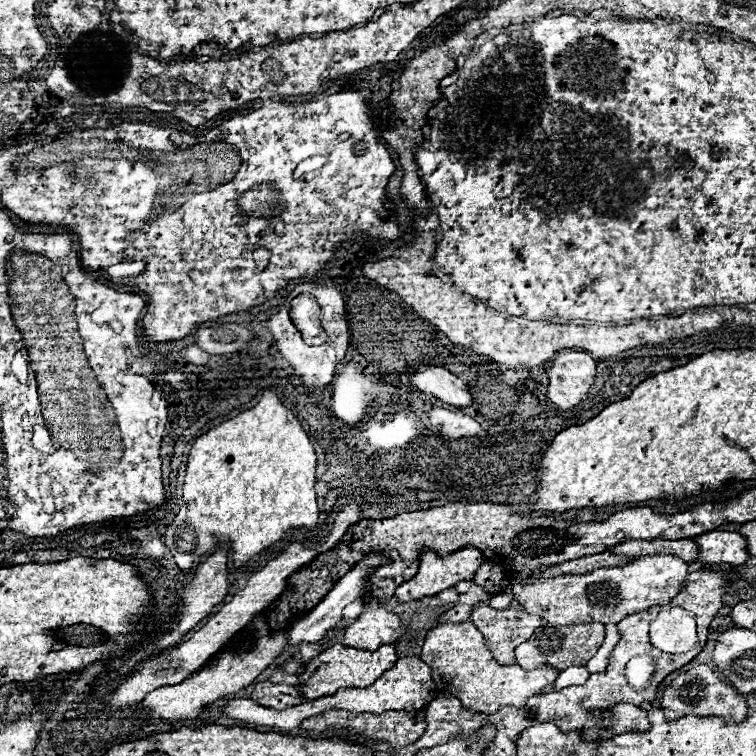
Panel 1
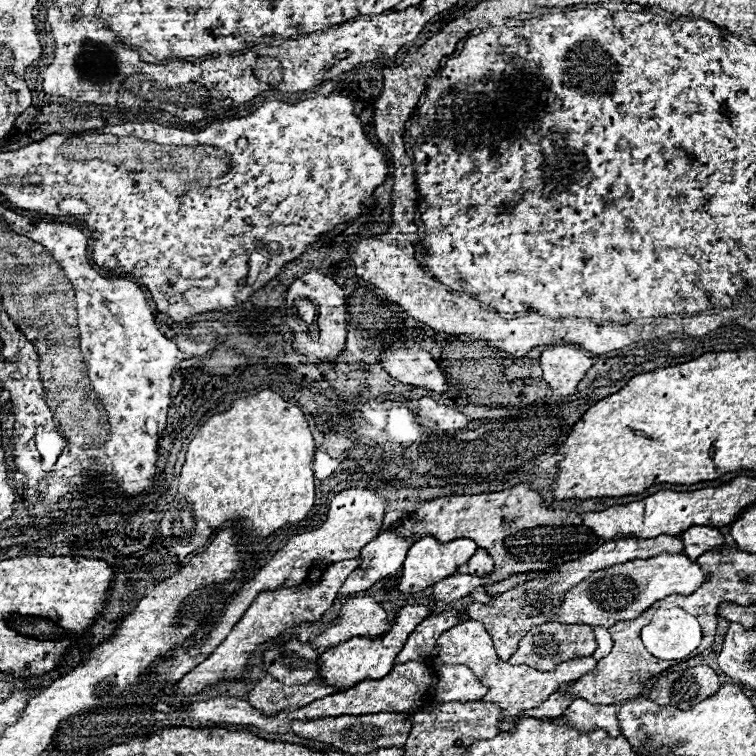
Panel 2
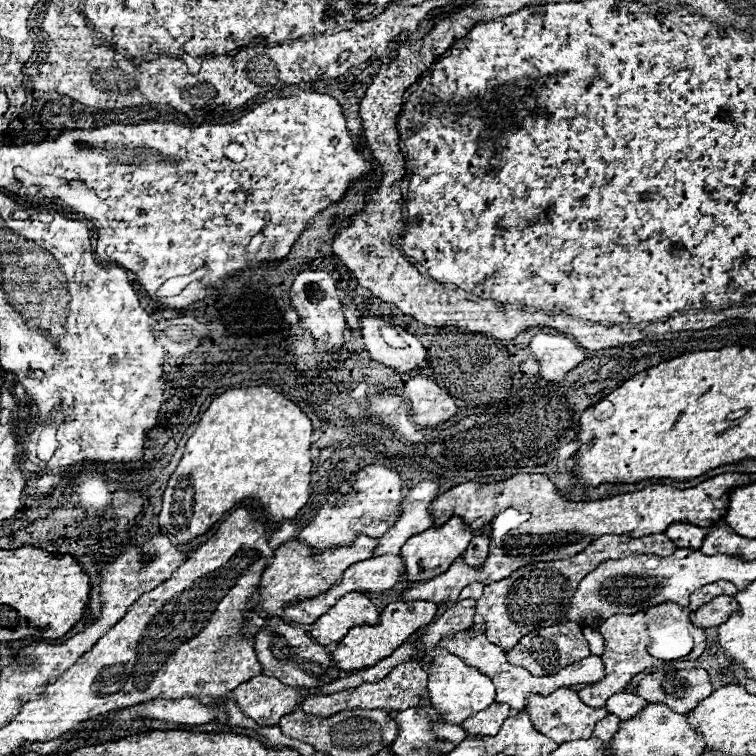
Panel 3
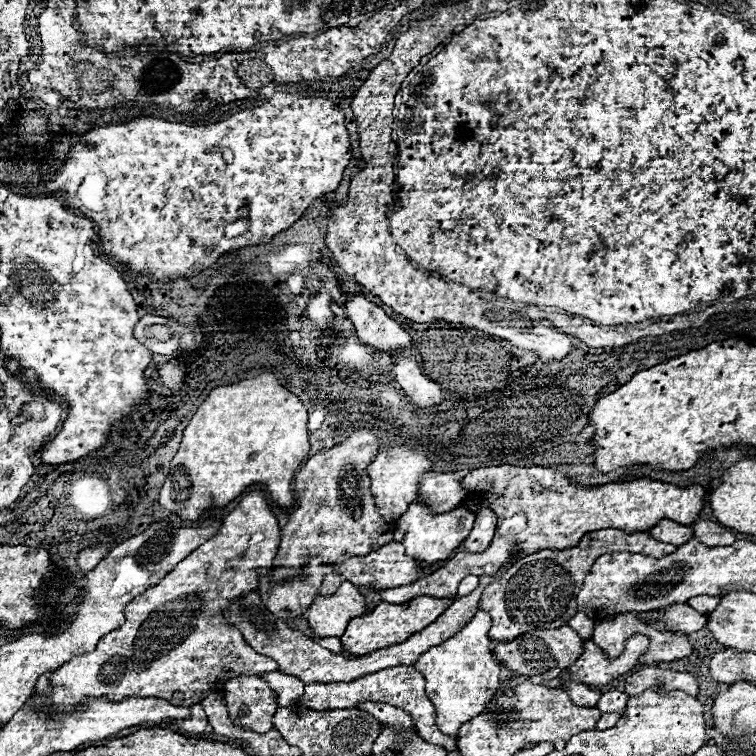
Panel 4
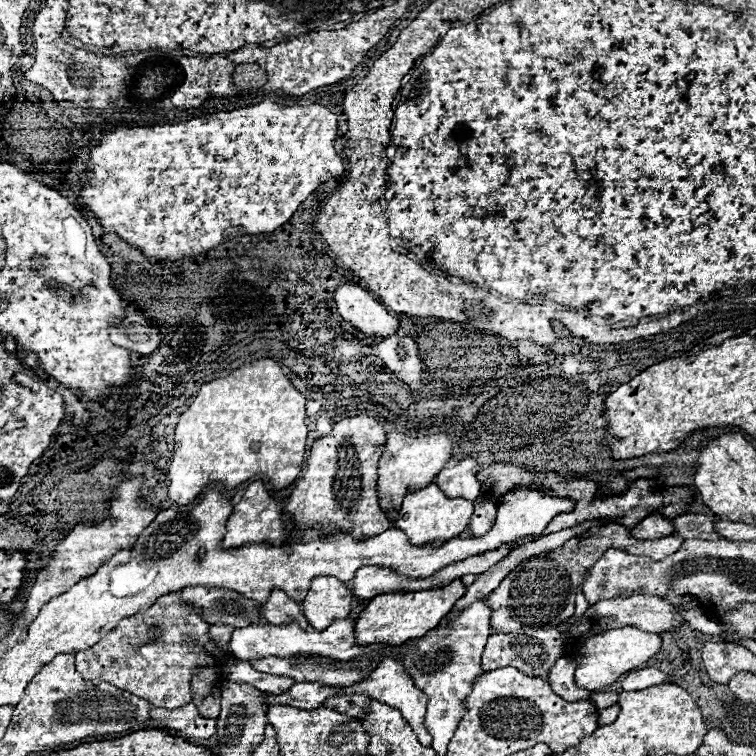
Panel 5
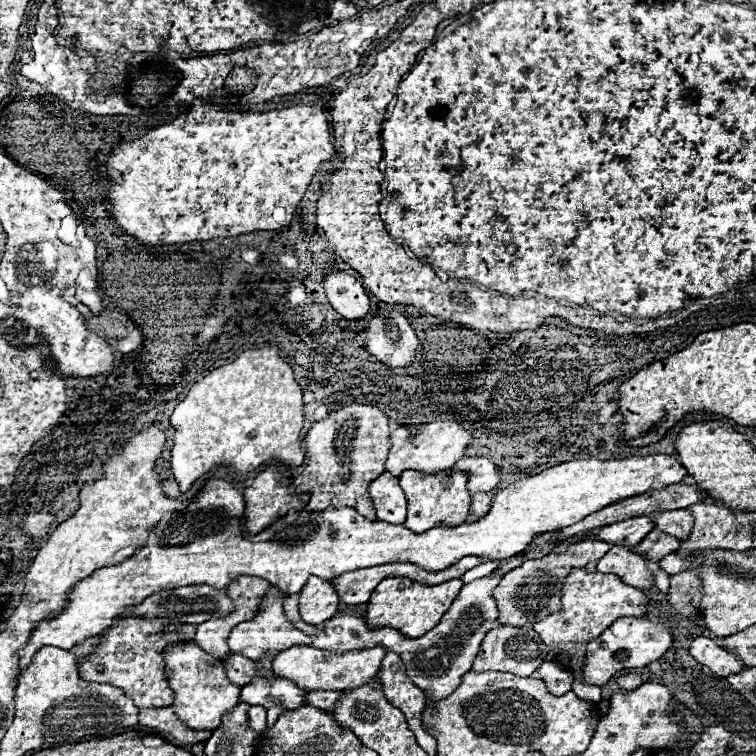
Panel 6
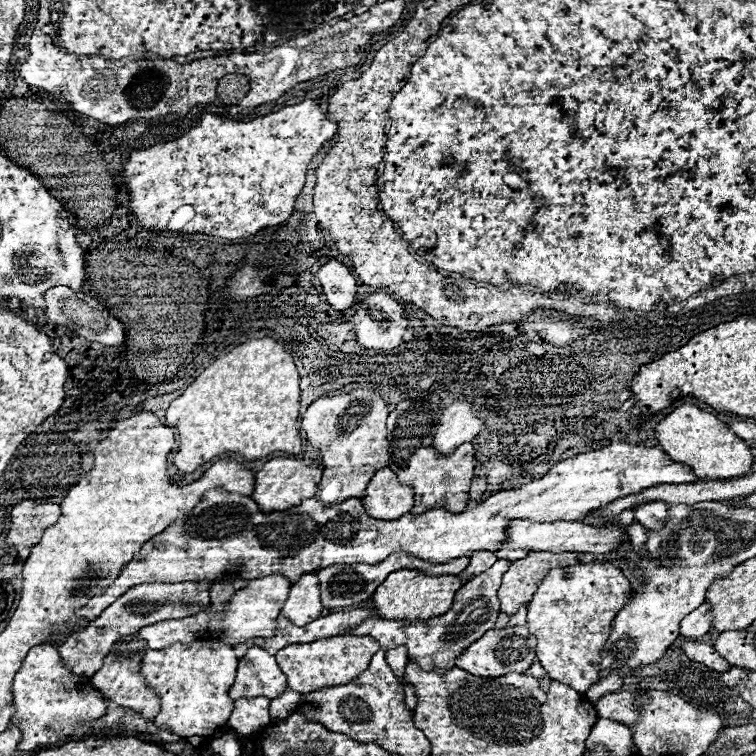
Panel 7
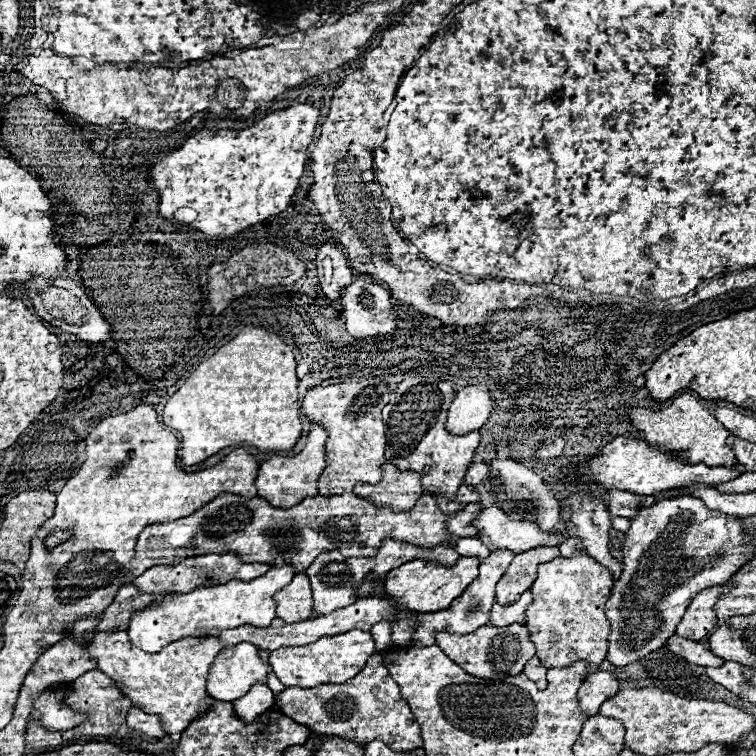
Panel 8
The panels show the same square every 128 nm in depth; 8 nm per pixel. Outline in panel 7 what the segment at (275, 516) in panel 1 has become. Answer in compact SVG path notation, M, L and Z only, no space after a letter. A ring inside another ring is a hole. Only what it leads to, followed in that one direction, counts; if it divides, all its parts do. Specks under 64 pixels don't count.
M252 338L238 344L226 356L210 364L178 398L168 406L166 420L172 428L178 430L180 446L174 456L174 466L190 474L200 464L206 464L210 458L224 452L238 452L246 460L258 460L272 452L300 454L300 434L298 434L298 410L300 410L300 388L298 372L292 362L292 356L284 346L272 338Z

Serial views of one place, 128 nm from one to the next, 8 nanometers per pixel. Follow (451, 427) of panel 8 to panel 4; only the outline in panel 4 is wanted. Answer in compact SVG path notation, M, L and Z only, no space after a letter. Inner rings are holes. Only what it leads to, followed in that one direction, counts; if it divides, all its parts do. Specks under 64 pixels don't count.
M400 444L388 450L382 450L368 466L368 470L372 478L372 496L378 512L388 520L398 520L398 516L406 512L406 506L418 498L418 486L424 474L432 470L432 460L424 452Z

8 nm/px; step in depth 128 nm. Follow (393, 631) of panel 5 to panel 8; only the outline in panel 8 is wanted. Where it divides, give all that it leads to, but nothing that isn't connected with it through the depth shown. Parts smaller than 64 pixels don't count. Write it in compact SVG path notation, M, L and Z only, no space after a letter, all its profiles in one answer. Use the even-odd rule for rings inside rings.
M460 556L454 566L440 566L436 562L410 560L386 574L384 590L396 600L398 610L416 610L416 612L438 612L450 608L452 600L466 590L466 586L478 576L478 558Z

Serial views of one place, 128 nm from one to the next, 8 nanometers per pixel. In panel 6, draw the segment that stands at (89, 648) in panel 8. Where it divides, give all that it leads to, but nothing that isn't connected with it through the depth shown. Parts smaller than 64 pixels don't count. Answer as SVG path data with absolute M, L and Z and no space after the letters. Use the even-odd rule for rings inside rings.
M178 644L166 648L162 656L168 686L174 692L174 714L192 730L216 730L222 724L222 714L238 706L240 694L240 686L232 684L226 676L226 662L206 654L196 644Z

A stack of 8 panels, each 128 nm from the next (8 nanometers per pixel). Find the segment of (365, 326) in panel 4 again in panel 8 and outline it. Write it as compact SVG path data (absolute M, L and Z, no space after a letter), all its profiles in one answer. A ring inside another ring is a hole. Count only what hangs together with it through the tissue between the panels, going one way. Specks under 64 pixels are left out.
M328 242L318 246L316 268L318 268L318 278L320 278L322 292L330 300L338 300L340 290L344 286L348 286L350 280L354 278L354 274L350 270L344 254L340 252L340 248L336 248L334 244L328 244Z

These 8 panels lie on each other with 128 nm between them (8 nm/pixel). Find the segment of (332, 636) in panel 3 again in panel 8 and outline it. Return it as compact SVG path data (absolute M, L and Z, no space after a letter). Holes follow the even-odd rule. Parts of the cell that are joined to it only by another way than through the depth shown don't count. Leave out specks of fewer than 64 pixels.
M298 572L294 580L274 594L276 616L284 622L302 622L312 616L312 588L304 572Z

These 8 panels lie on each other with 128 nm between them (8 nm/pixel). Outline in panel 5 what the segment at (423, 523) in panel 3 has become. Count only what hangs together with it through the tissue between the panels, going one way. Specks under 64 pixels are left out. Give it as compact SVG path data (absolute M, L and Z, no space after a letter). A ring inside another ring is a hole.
M472 458L460 460L452 468L444 468L436 476L436 484L446 492L450 498L466 498L476 500L482 494L482 484L478 482L476 474L480 470L480 464Z

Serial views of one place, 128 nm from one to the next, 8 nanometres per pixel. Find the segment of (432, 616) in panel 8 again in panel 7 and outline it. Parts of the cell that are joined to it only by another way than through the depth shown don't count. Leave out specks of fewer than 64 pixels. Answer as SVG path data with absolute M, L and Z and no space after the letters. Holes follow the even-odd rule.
M496 560L486 572L474 576L468 580L454 596L454 604L446 614L434 616L430 620L382 620L382 618L370 618L364 620L360 626L350 630L348 634L366 634L372 636L382 650L394 648L394 646L406 646L408 656L416 658L422 670L446 670L454 666L454 660L462 650L466 650L474 640L482 638L482 634L490 628L494 628L494 622L500 612L500 602L496 598L496 590L500 586L502 574L508 570L508 560Z

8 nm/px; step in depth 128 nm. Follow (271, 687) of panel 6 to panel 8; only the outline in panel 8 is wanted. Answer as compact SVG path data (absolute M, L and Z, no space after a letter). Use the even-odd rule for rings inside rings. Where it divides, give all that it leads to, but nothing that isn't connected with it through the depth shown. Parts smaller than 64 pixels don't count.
M240 642L220 650L208 672L208 694L216 700L236 700L256 682L266 682L268 664L258 656L258 648Z

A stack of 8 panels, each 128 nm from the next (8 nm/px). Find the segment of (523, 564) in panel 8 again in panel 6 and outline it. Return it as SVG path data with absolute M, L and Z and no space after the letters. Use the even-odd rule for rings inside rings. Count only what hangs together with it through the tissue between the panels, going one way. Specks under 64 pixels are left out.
M588 538L588 540L582 540L572 546L558 546L550 554L536 558L536 560L526 560L518 568L506 572L504 578L500 580L498 588L494 590L494 598L496 598L498 610L500 610L498 622L520 628L520 626L532 622L536 616L556 612L560 608L560 600L556 600L556 586L562 584L564 578L568 576L568 572L572 572L574 568L584 568L588 562L598 562L598 558L602 558L602 554L606 554L606 550L610 550L610 544Z

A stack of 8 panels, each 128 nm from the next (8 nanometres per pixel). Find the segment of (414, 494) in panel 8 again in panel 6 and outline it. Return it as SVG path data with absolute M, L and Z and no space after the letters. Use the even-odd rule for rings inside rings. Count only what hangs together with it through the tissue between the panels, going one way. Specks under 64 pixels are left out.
M384 472L368 486L376 518L390 524L404 524L406 518L406 498L398 484L398 478L390 472Z

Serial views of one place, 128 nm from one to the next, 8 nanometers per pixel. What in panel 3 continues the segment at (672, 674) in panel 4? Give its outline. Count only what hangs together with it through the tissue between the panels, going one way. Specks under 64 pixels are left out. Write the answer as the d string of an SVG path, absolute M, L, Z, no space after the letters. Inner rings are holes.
M668 670L646 674L638 686L636 694L648 702L662 702L678 712L690 712L698 700L712 692L710 678L706 670Z

